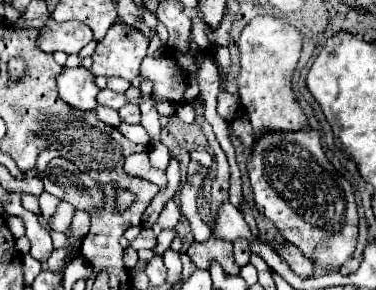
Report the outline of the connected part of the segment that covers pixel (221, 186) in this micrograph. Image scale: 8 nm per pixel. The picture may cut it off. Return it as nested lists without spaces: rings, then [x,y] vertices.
[[[197,96],[193,102],[193,108],[195,108],[195,120],[197,124],[201,126],[207,142],[209,142],[209,150],[213,152],[213,158],[215,158],[215,178],[213,178],[213,184],[211,184],[211,212],[213,212],[213,220],[215,220],[215,210],[221,202],[225,202],[229,198],[229,166],[227,166],[227,158],[225,158],[225,152],[221,150],[217,138],[215,138],[215,132],[211,128],[211,124],[205,120],[203,112],[205,112],[205,104],[203,100]]]

